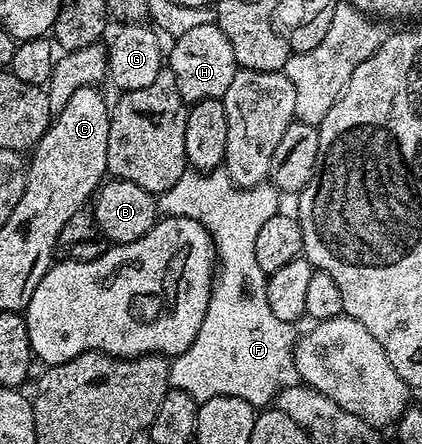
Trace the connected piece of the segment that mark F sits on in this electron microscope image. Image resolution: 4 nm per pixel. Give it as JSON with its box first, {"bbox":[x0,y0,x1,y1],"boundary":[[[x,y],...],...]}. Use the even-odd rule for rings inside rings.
{"bbox":[159,194,285,410],"boundary":[[[165,194],[160,197],[159,208],[165,216],[192,216],[194,220],[201,221],[206,228],[209,229],[213,237],[213,246],[215,256],[219,263],[215,268],[215,279],[213,282],[213,293],[211,294],[211,302],[207,306],[207,314],[203,314],[203,326],[199,326],[199,334],[195,334],[195,342],[191,342],[191,346],[183,354],[172,357],[169,365],[169,378],[172,387],[183,390],[187,394],[191,394],[191,398],[195,398],[198,402],[210,400],[216,396],[234,396],[235,398],[243,398],[252,404],[254,409],[261,410],[266,406],[274,403],[277,393],[285,389],[285,322],[279,322],[279,318],[275,318],[275,314],[271,314],[271,306],[267,306],[267,290],[265,282],[267,275],[259,268],[258,261],[255,258],[255,238],[258,237],[259,230],[269,218],[279,212],[277,206],[278,197],[263,196],[263,194],[253,194],[253,208],[245,208],[247,204],[247,194],[237,194],[237,196],[217,196],[214,200],[200,200],[197,196],[177,196],[178,194]]]}

